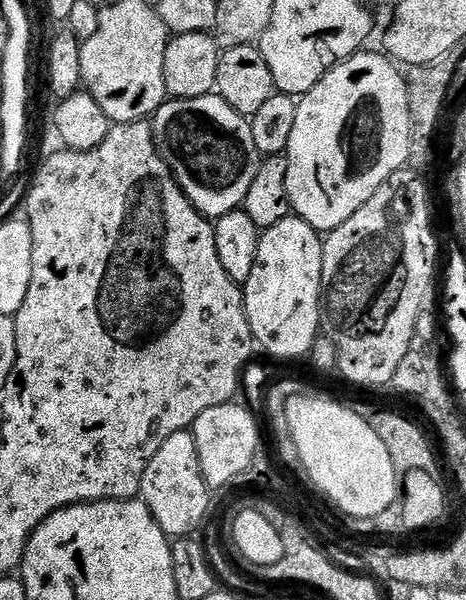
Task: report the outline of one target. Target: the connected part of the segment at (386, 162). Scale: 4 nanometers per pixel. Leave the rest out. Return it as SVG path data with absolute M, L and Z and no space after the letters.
M366 51L355 52L335 68L325 72L320 82L316 82L314 89L298 100L296 123L292 126L292 138L288 138L288 146L284 153L288 162L288 198L293 215L308 222L308 226L312 226L320 234L336 230L336 226L344 226L344 222L348 222L348 218L352 218L352 214L356 214L356 210L360 210L360 206L364 206L364 202L368 202L368 198L372 198L372 194L376 194L376 190L380 190L380 186L384 186L384 182L388 182L392 174L403 171L407 167L410 158L410 111L405 75L400 71L399 65L383 55L381 51L378 51L379 53Z

